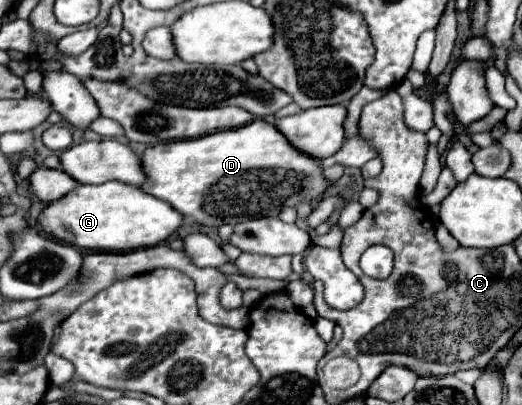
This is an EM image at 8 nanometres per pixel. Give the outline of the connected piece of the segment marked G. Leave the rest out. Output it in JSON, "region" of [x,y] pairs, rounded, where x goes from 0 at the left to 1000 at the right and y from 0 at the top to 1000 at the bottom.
{"region":[[[209,447],[197,457],[151,457],[121,491],[86,511],[75,546],[86,575],[132,605],[178,620],[247,620],[312,600],[351,556],[354,536],[324,501],[282,481],[270,462]]]}

